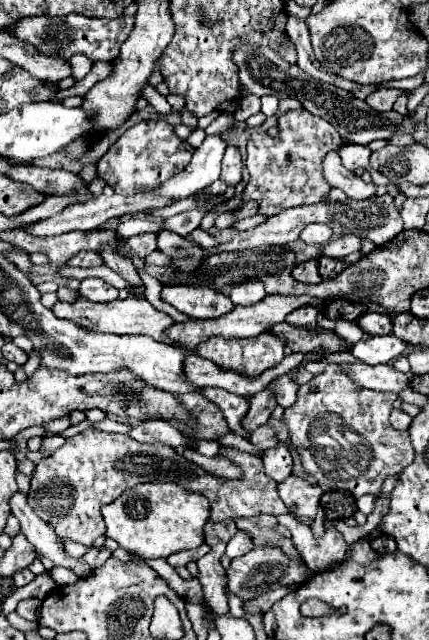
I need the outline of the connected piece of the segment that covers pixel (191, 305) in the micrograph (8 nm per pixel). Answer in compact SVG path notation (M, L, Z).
M164 287L162 299L192 319L214 319L234 309L234 303L210 287Z

